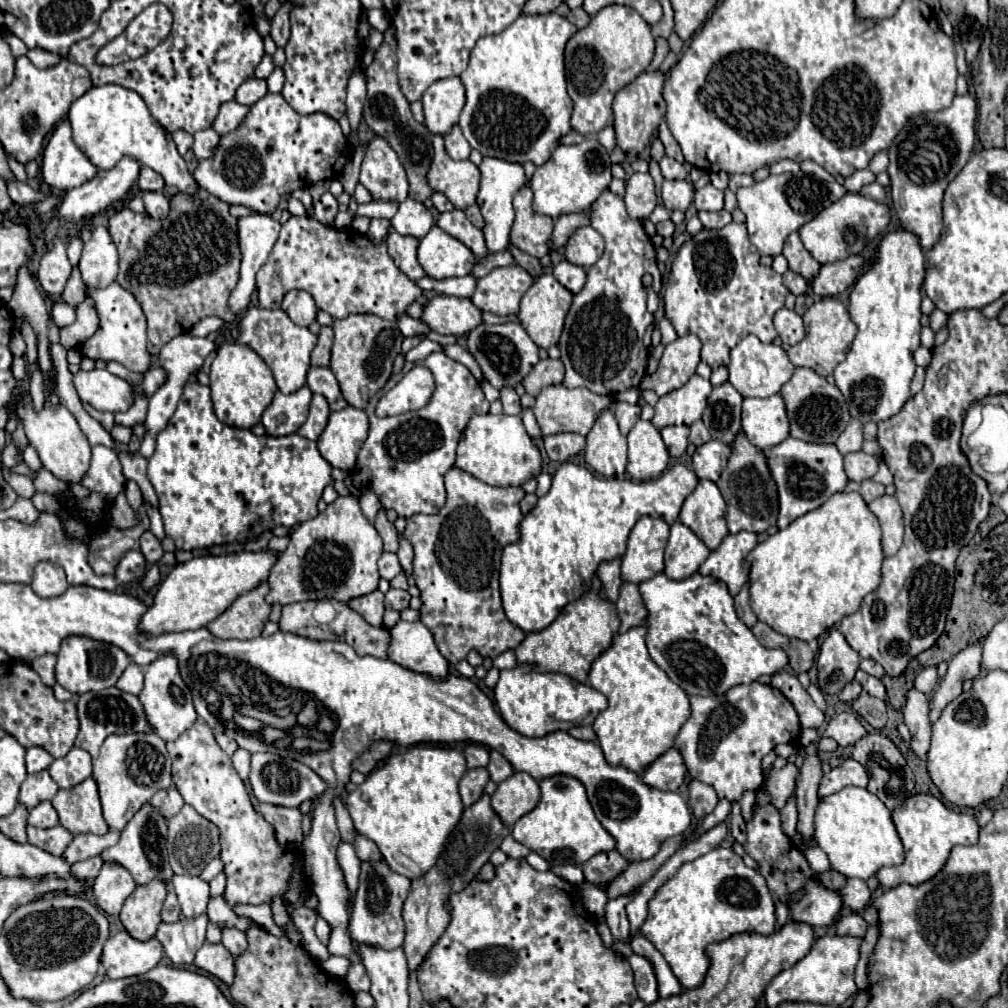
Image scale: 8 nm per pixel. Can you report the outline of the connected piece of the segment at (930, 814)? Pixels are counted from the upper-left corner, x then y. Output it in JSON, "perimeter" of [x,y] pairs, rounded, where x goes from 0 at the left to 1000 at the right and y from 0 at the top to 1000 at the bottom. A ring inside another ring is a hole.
{"perimeter":[[[908,788],[896,800],[888,802],[886,817],[896,835],[898,853],[890,859],[876,859],[870,863],[870,873],[878,881],[886,881],[896,875],[914,877],[914,875],[922,873],[936,861],[945,839],[967,837],[969,829],[971,829],[969,813],[963,808],[941,804],[941,802],[938,802],[938,798],[934,794],[930,794],[928,790],[922,790],[922,788]]]}

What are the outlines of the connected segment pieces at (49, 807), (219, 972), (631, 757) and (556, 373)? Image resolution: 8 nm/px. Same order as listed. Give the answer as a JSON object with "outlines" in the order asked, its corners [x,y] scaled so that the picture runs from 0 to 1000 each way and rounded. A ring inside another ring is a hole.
{"outlines":[[[[43,796],[43,798],[37,798],[33,804],[29,804],[27,815],[37,821],[53,821],[59,817],[59,810],[51,796]]],[[[201,937],[193,948],[193,958],[207,964],[209,968],[217,970],[225,978],[233,972],[233,950],[221,937]]],[[[632,621],[620,629],[610,631],[608,639],[590,653],[584,667],[584,679],[604,694],[604,700],[598,706],[594,706],[594,710],[588,716],[588,724],[594,732],[594,740],[598,742],[604,760],[618,760],[632,768],[640,766],[640,762],[644,762],[646,756],[650,756],[668,740],[670,730],[674,728],[676,720],[686,708],[684,690],[670,677],[666,677],[664,671],[646,655],[640,641],[640,621]]],[[[535,357],[535,361],[527,367],[527,371],[523,373],[523,377],[519,377],[519,383],[523,387],[523,391],[533,393],[537,389],[537,385],[547,383],[547,381],[557,381],[559,379],[559,361],[557,357]]]]}

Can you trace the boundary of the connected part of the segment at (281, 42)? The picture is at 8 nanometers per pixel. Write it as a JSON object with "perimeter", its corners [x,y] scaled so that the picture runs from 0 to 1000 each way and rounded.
{"perimeter":[[[283,2],[269,20],[269,38],[277,48],[281,48],[287,38],[287,8],[289,6]]]}

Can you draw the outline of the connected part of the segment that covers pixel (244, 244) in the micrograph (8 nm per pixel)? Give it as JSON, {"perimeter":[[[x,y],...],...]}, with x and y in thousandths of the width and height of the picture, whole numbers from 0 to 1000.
{"perimeter":[[[247,212],[243,216],[237,216],[235,220],[235,236],[237,236],[237,248],[239,248],[239,274],[235,280],[235,286],[229,290],[227,306],[233,312],[239,312],[247,296],[253,288],[253,272],[265,258],[275,234],[277,234],[277,218],[271,218],[265,212]]]}

